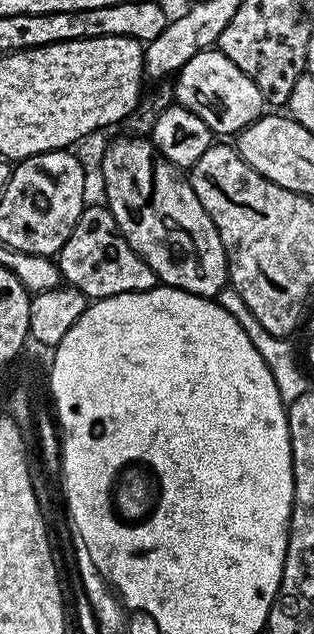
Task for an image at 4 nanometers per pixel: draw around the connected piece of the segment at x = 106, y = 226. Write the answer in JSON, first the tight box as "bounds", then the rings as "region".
{"bounds":[56,203,159,301],"region":[[[101,203],[83,207],[80,218],[58,251],[56,263],[61,279],[80,290],[91,301],[103,300],[116,294],[147,292],[159,283],[159,278],[136,254],[134,247],[122,236],[118,223],[109,208]]]}

